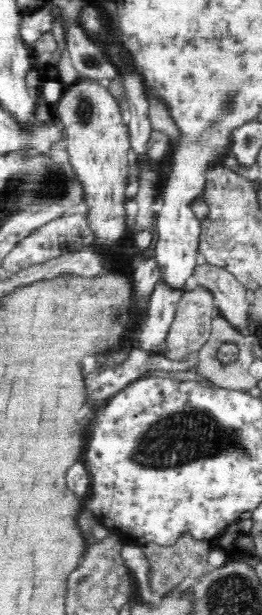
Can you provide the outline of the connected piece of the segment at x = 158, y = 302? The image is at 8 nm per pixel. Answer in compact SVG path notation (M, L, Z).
M159 278L150 294L147 318L141 324L138 334L138 348L147 351L147 353L153 353L153 355L164 353L166 349L164 342L182 293L179 289L171 289L163 279Z

